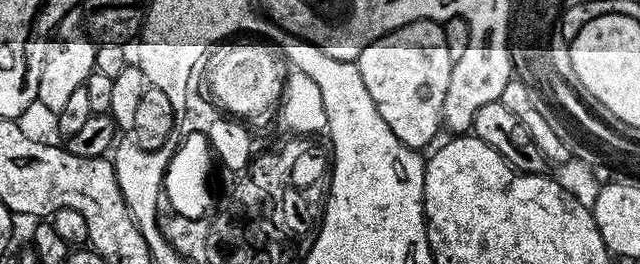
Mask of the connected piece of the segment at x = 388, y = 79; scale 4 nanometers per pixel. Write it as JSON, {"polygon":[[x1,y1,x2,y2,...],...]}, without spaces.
{"polygon":[[412,22,377,38,357,57,356,63,379,108,379,116,387,120,387,128,395,132,397,141,412,150,424,151,424,146,442,129,441,113,447,84,451,84,453,58,445,39,445,27,440,22]]}

